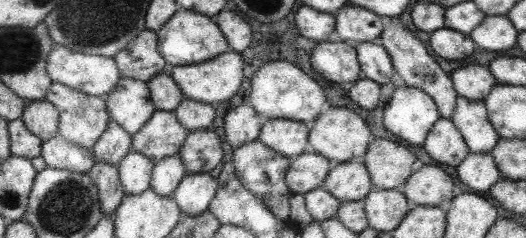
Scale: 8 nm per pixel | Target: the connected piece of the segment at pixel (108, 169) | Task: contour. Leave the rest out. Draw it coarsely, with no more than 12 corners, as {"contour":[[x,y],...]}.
{"contour":[[94,163],[87,176],[109,219],[124,196],[118,169]]}

